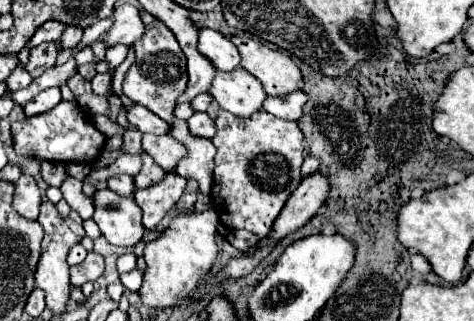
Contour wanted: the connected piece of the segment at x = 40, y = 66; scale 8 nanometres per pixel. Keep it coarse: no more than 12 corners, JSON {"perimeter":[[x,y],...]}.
{"perimeter":[[46,41],[30,51],[26,71],[40,77],[56,65],[58,45]]}

